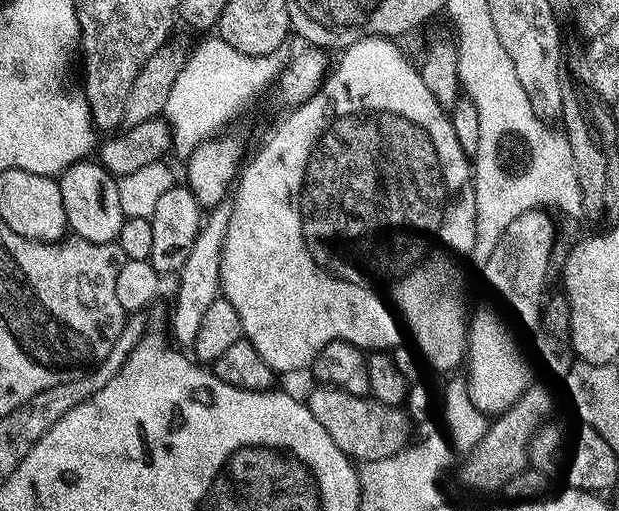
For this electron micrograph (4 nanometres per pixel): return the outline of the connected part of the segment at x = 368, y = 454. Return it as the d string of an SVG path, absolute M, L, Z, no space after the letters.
M315 385L315 390L304 398L307 408L316 416L324 432L336 440L336 448L340 448L350 459L365 464L384 460L396 452L400 452L411 441L411 419L405 409L388 404L380 404L372 397L357 398L335 386Z

